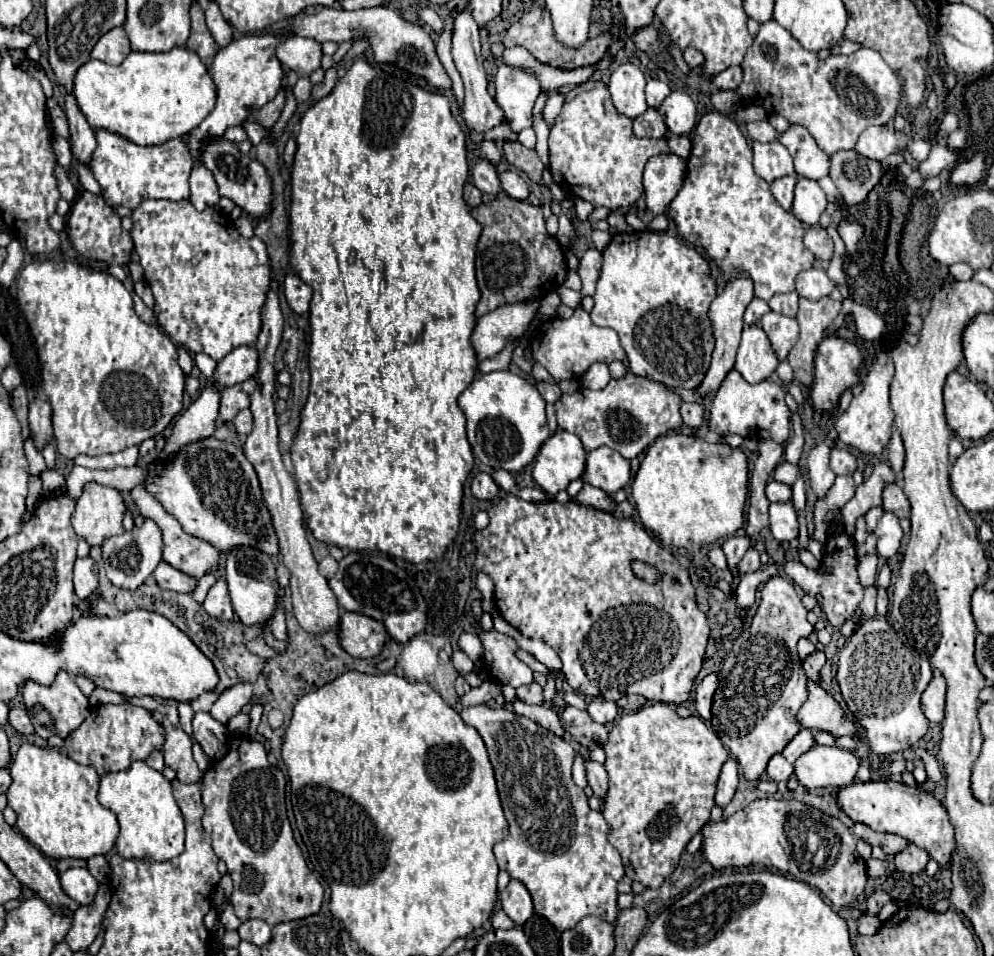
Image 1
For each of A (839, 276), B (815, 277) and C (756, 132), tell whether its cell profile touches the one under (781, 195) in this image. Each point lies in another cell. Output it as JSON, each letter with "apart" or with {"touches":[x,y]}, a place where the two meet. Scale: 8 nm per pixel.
{"A":"apart","B":"apart","C":"apart"}

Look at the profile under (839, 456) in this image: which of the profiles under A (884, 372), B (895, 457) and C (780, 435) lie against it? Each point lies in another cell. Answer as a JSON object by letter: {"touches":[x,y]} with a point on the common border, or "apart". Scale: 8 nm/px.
{"A":{"touches":[849,448]},"B":"apart","C":"apart"}

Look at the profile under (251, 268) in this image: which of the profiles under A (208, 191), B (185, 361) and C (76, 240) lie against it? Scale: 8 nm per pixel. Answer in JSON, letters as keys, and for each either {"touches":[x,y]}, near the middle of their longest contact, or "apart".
{"A":{"touches":[201,210]},"B":{"touches":[186,349]},"C":{"touches":[132,239]}}

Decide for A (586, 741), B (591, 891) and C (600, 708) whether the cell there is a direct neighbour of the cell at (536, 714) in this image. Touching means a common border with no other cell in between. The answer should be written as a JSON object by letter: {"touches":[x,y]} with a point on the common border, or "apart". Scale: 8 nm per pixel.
{"A":{"touches":[561,722]},"B":{"touches":[535,722]},"C":"apart"}

